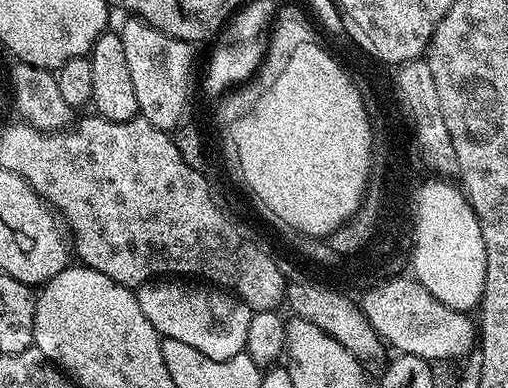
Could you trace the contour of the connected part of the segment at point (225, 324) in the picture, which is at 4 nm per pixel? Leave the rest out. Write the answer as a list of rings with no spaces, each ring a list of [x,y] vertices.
[[[179,277],[154,278],[136,288],[136,299],[146,320],[162,338],[182,341],[210,360],[231,360],[245,351],[252,310],[232,299],[226,290]]]

